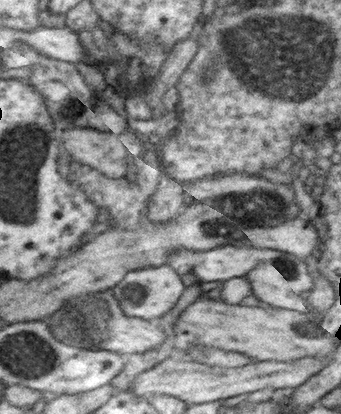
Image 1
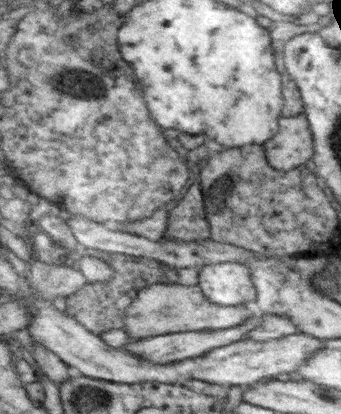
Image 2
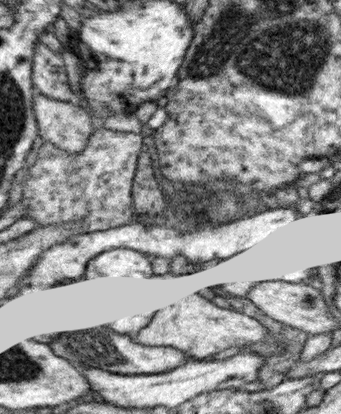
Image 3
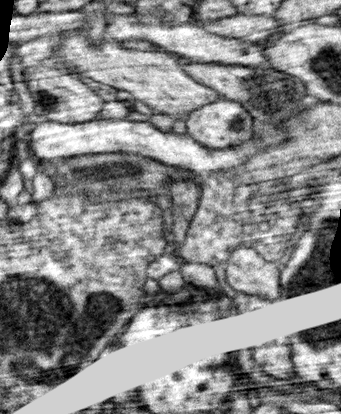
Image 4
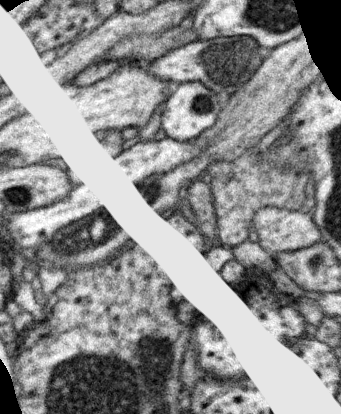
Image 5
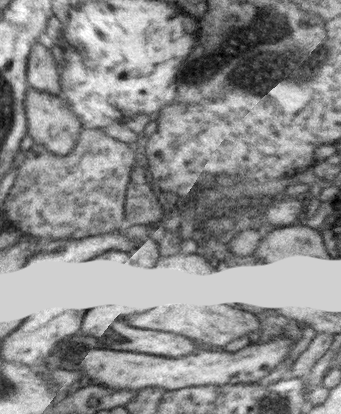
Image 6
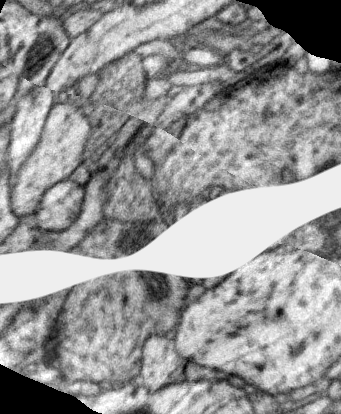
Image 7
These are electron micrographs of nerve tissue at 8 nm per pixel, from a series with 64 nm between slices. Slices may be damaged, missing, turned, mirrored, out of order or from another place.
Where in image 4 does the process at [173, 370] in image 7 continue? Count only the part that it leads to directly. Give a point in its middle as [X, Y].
[244, 271]

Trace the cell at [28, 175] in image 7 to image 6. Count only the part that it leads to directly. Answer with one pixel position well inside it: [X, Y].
[191, 311]

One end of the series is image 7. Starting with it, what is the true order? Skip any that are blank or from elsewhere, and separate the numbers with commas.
7, 2, 6, 3, 4, 5, 1

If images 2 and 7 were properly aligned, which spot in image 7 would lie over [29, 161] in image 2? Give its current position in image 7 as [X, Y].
[280, 85]

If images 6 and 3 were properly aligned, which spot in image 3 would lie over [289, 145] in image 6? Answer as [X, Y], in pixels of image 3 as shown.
[278, 160]

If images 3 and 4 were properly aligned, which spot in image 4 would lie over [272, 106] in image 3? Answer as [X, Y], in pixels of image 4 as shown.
[49, 268]

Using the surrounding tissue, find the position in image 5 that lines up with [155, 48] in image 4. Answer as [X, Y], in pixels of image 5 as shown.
[111, 69]

